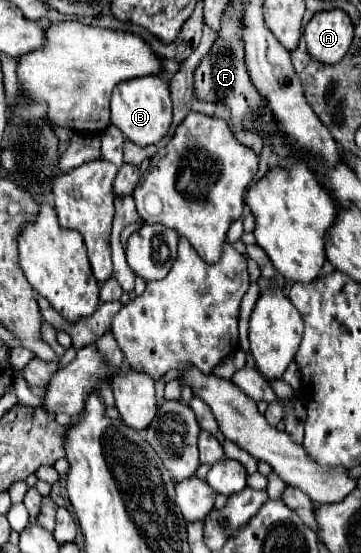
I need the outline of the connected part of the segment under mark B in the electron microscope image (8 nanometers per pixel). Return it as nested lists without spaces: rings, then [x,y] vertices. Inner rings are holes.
[[[143,76],[125,80],[115,86],[111,94],[111,122],[137,146],[157,144],[161,138],[167,136],[171,126],[171,92],[167,82],[161,76]]]

